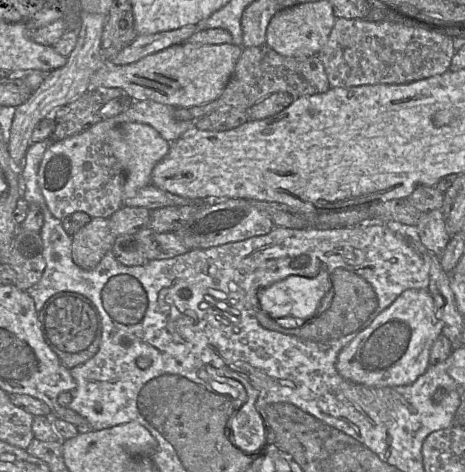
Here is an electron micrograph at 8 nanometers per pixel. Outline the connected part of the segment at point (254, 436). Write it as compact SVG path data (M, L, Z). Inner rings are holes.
M242 402L231 417L231 440L247 455L257 455L269 445L267 430L256 402Z

